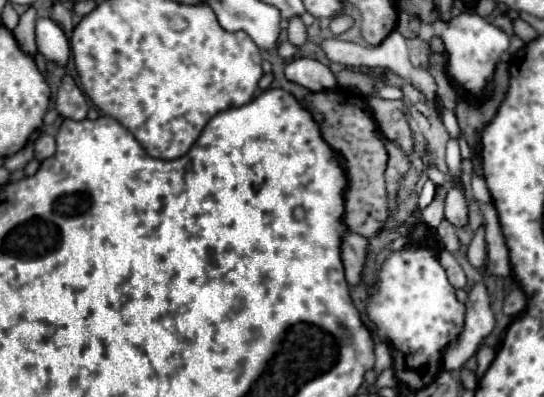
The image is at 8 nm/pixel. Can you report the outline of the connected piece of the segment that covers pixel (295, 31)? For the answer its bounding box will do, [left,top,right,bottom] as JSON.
[287,16,307,46]

